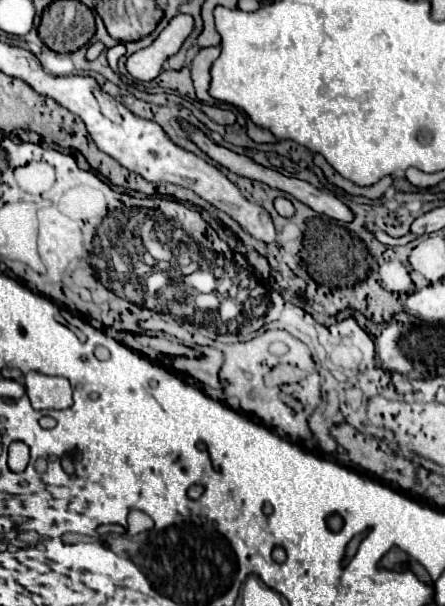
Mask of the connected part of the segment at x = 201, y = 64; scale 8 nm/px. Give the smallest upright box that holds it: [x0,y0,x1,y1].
[191,46,221,104]

